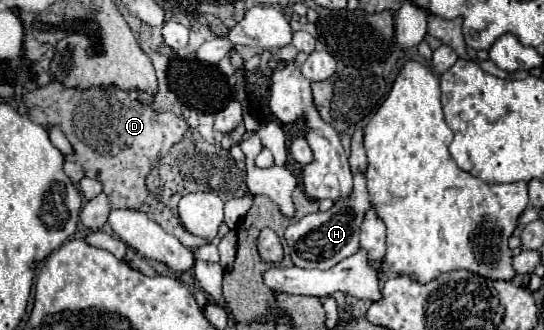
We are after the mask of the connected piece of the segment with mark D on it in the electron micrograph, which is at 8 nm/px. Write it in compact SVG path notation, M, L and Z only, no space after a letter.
M50 81L48 85L36 87L34 93L24 95L24 101L28 105L28 117L34 123L42 127L62 127L64 135L74 147L74 155L70 157L70 161L78 161L88 177L96 177L104 185L104 193L108 195L112 207L130 207L136 211L144 211L166 233L178 237L180 243L188 249L206 243L188 233L182 227L178 215L170 207L166 207L154 193L150 193L144 183L150 167L158 159L162 159L174 143L184 139L188 131L188 123L184 117L178 117L172 111L158 113L150 105L132 99L128 91L120 91L114 85L94 85L88 89L78 89L64 87L58 81Z

